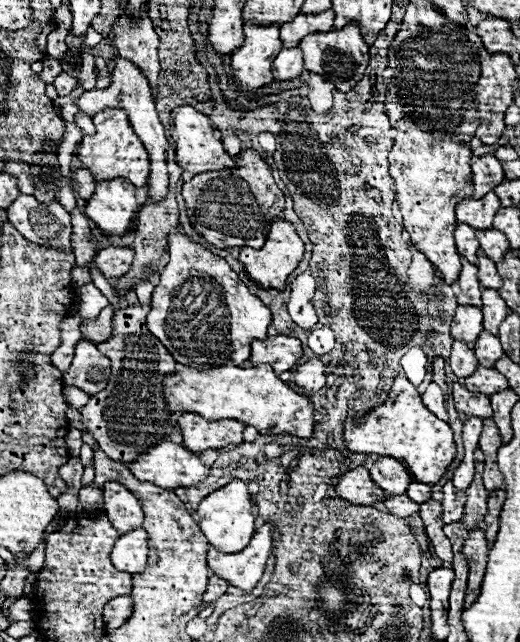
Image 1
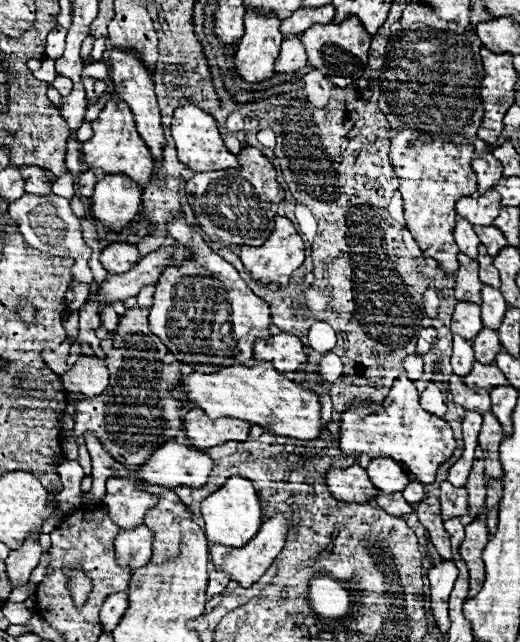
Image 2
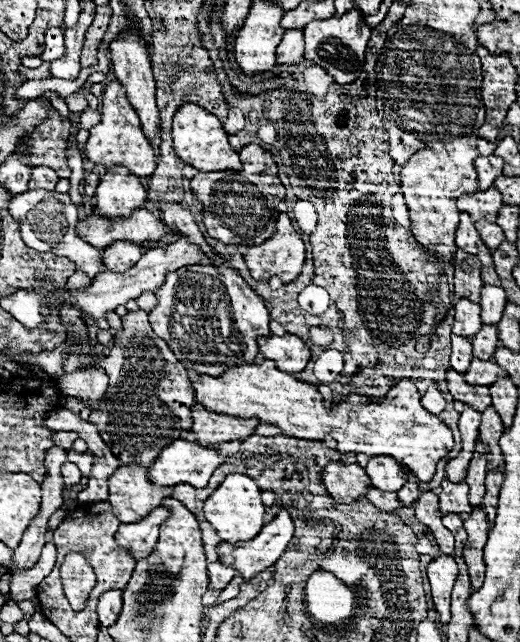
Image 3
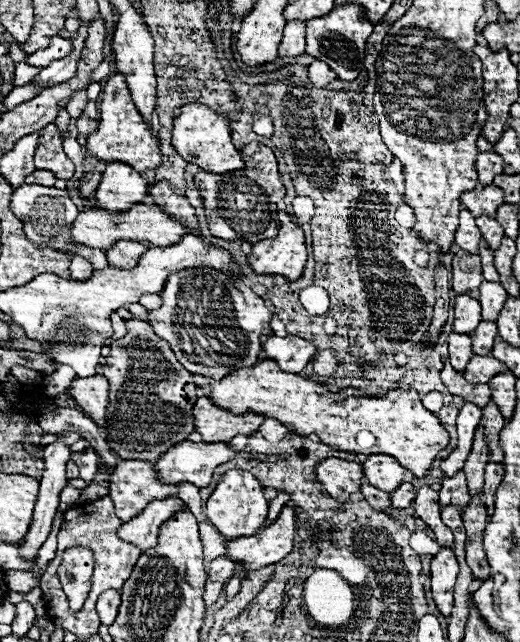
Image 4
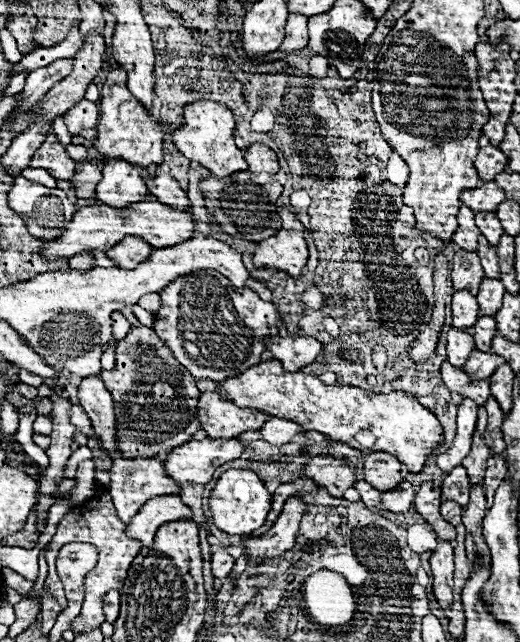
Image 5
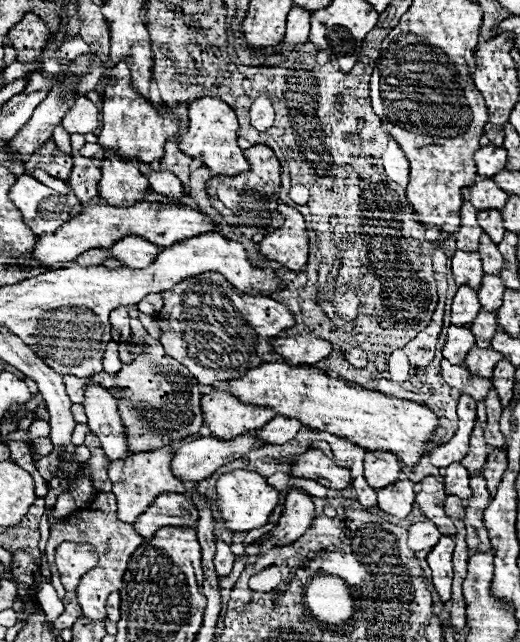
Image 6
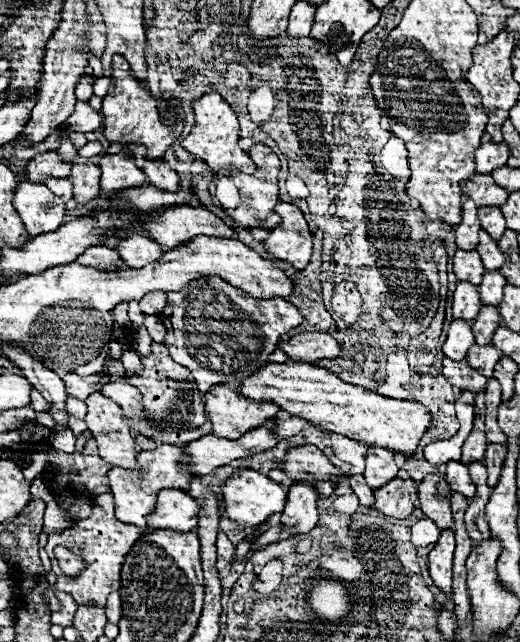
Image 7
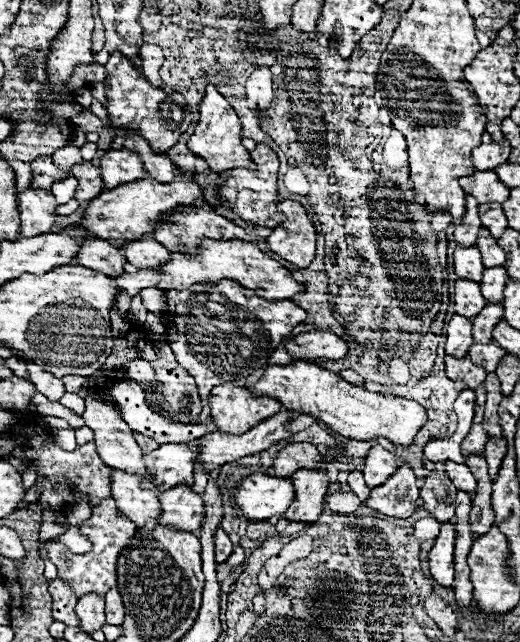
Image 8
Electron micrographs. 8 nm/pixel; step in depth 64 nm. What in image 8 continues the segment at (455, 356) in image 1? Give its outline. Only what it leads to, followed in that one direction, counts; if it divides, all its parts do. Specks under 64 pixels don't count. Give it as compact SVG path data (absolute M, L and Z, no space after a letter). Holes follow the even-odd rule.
M456 314L448 324L446 338L448 338L446 340L446 354L466 356L468 348L474 344L474 340L472 340L472 320Z

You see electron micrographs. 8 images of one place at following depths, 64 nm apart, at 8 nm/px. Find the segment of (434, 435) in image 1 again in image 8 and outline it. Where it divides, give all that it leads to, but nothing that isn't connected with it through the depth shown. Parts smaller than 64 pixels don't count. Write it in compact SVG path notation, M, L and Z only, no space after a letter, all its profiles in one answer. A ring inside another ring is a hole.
M296 360L288 366L268 366L260 380L248 386L248 390L256 392L256 396L272 396L274 400L280 400L282 408L296 414L314 416L330 430L352 440L386 438L396 446L412 446L418 430L428 420L426 410L414 400L368 392L342 380L336 372L324 370L304 360Z

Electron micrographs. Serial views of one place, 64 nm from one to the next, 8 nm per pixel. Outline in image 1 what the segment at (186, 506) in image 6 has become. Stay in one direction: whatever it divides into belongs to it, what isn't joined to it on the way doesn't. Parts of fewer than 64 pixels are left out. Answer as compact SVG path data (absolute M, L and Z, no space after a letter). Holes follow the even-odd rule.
M142 528L122 534L112 550L112 564L120 572L140 574L148 560L148 536Z

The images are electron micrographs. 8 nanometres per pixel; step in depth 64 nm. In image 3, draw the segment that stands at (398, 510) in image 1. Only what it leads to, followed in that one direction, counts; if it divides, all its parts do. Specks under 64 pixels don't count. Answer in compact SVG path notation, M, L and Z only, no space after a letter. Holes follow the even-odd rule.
M370 488L366 498L376 506L380 508L382 512L394 512L398 508L404 508L400 504L400 500L396 500L396 492L380 492L378 488Z

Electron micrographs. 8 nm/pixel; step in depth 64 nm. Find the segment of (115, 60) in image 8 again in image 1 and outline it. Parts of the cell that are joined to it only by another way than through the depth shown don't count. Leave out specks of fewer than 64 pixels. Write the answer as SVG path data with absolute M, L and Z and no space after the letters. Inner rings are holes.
M108 108L94 118L96 132L92 136L84 136L76 148L76 158L82 162L84 168L92 172L96 180L112 180L116 176L136 184L136 188L142 188L150 174L150 160L142 146L142 142L136 138L136 134L130 128L128 116L120 108Z

